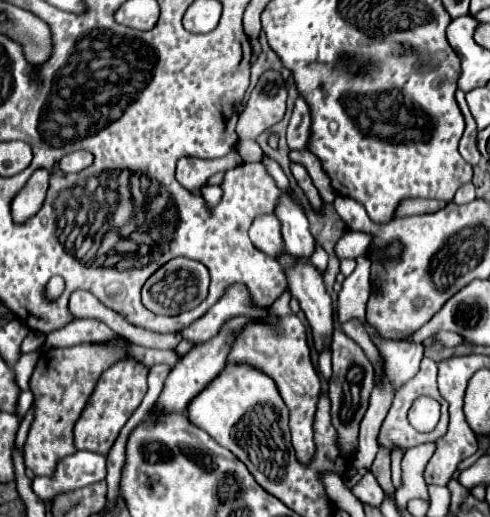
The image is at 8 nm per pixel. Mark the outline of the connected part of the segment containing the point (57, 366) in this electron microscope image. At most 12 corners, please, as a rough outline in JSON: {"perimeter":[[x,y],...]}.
{"perimeter":[[120,345],[40,355],[24,457],[52,475],[72,429]]}

